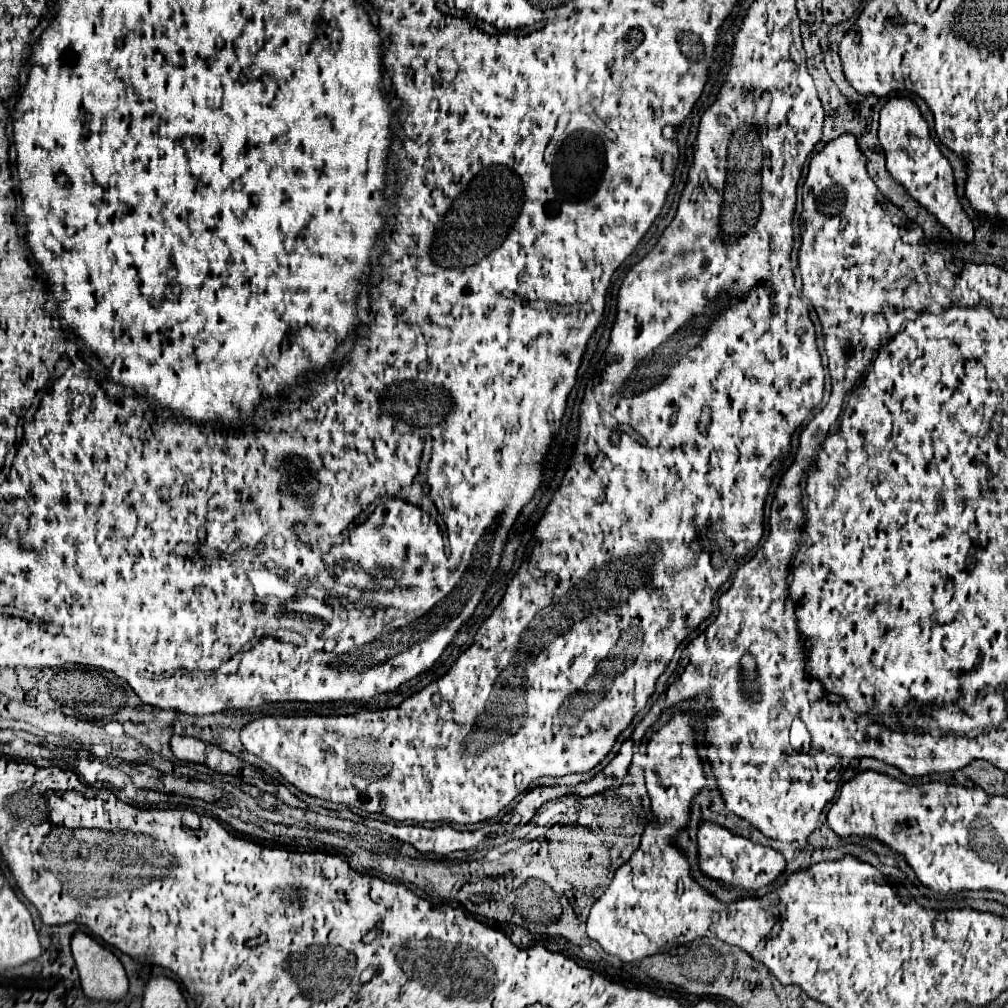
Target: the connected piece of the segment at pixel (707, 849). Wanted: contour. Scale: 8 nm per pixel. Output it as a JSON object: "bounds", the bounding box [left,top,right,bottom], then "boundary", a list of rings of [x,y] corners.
{"bounds":[699,823,783,889],"boundary":[[[703,823],[699,833],[699,865],[701,871],[713,879],[723,881],[729,887],[743,887],[743,889],[761,889],[767,883],[775,881],[783,869],[781,855],[773,851],[771,847],[763,847],[757,843],[751,843],[745,837],[729,833],[725,827],[715,823]]]}

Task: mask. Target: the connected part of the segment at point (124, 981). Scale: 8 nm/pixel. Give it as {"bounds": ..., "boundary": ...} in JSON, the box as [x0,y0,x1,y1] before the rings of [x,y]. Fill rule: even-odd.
{"bounds":[71,933,129,1001],"boundary":[[[75,933],[73,941],[71,941],[71,949],[73,949],[73,959],[81,977],[81,987],[87,999],[91,1001],[121,1001],[129,995],[129,979],[125,975],[125,969],[121,965],[121,961],[107,951],[105,947],[101,947],[93,937],[89,937],[87,933]]]}

